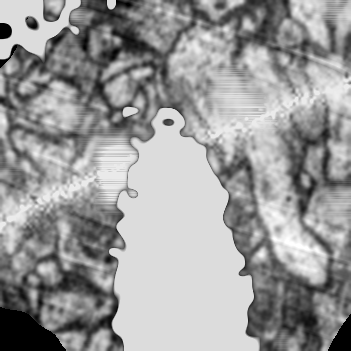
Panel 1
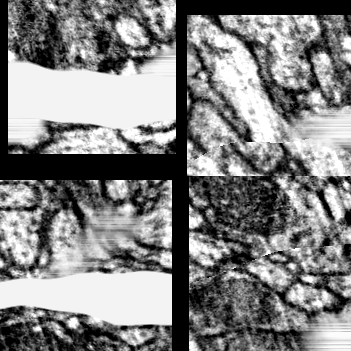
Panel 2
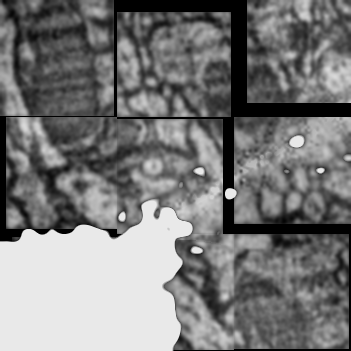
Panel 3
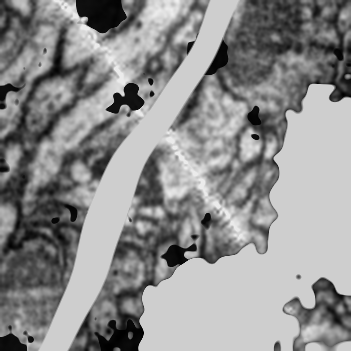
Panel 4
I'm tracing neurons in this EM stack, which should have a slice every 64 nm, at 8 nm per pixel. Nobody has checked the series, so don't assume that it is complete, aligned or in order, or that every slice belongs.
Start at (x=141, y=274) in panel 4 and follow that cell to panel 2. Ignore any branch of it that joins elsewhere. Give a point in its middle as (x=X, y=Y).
(x=240, y=301)

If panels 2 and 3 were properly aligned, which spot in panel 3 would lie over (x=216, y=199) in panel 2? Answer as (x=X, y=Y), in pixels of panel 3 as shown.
(x=244, y=126)

